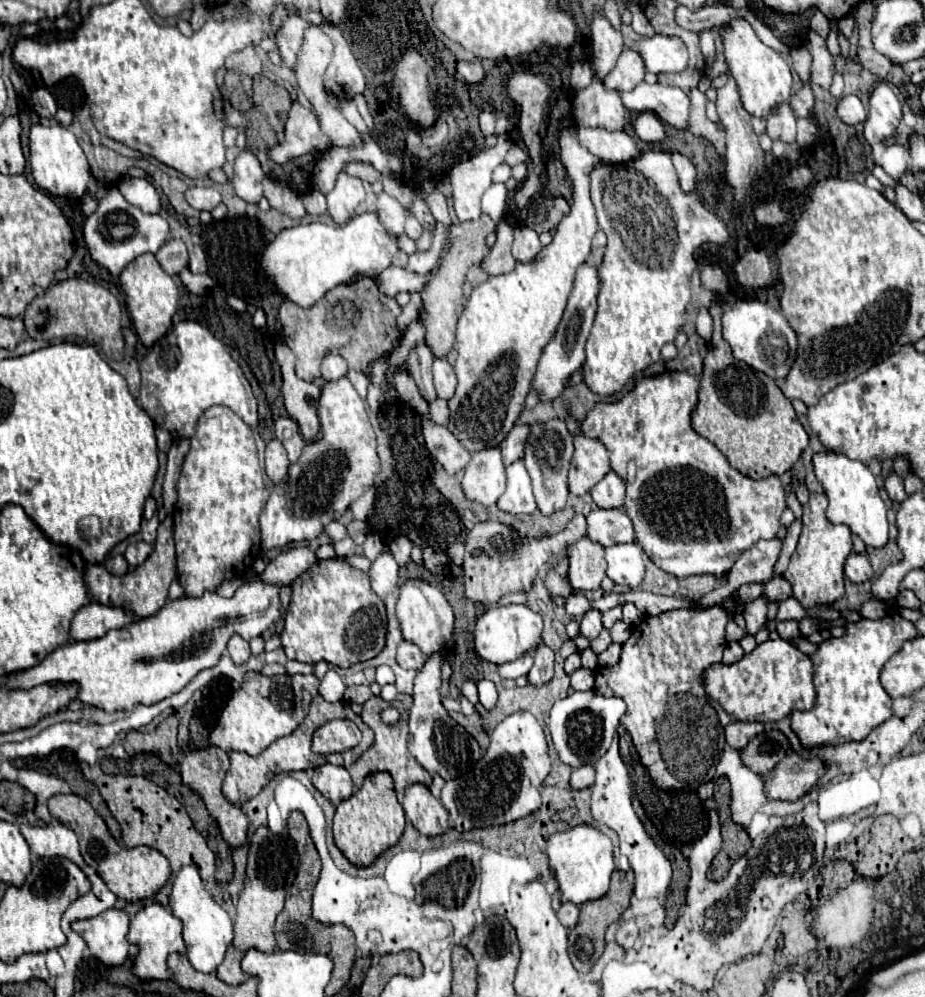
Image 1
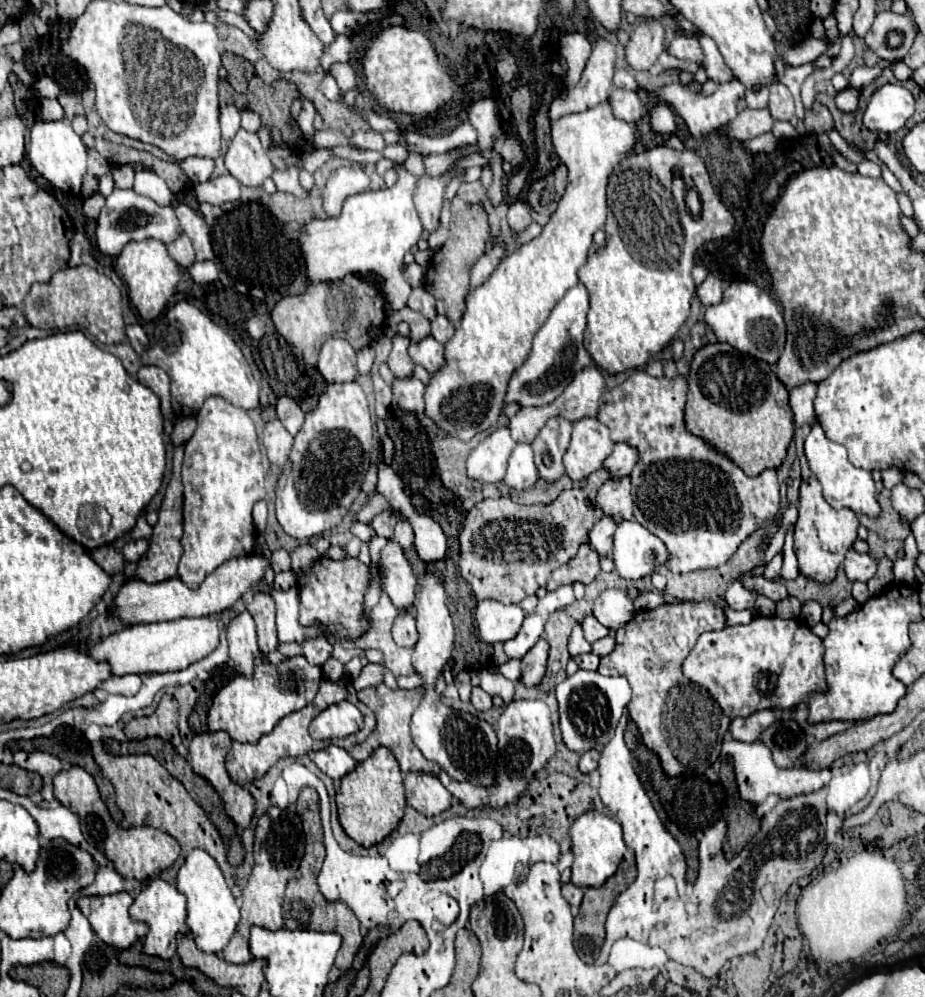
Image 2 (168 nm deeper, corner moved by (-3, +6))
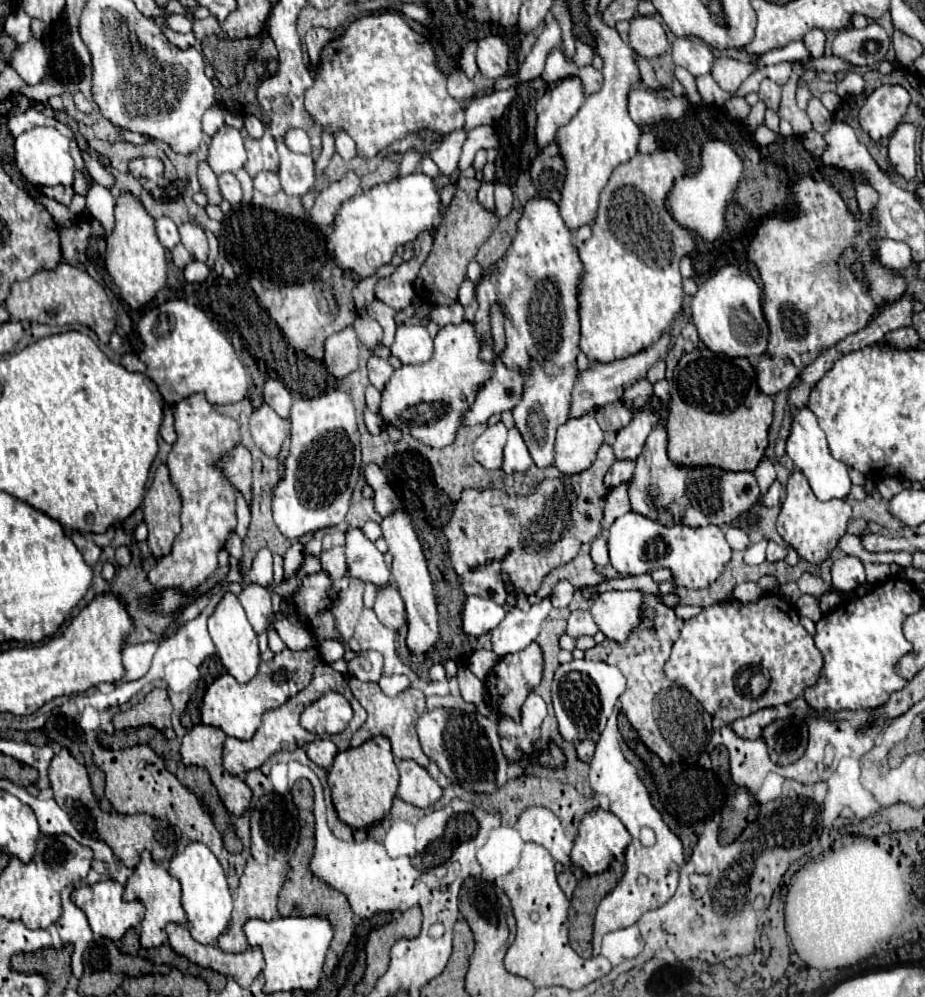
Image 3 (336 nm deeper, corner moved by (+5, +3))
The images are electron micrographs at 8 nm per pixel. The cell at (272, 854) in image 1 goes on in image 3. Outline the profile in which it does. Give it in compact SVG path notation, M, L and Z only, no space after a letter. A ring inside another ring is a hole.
M290 793L262 797L250 811L250 823L252 823L252 839L250 839L252 855L248 857L246 869L244 869L244 873L240 877L240 885L236 889L236 901L234 901L230 925L218 939L218 947L224 953L242 953L248 949L246 937L242 931L242 927L248 919L272 921L278 917L276 901L278 901L278 893L284 885L284 877L288 873L288 857L286 855L294 855L294 849L298 845L300 825L298 825L296 807L292 803Z

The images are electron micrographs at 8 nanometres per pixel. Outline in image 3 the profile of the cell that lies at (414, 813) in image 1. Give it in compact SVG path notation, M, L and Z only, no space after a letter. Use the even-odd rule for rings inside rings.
M400 761L398 771L400 771L398 797L402 801L406 801L414 807L420 807L420 809L428 809L442 797L440 785L418 763Z

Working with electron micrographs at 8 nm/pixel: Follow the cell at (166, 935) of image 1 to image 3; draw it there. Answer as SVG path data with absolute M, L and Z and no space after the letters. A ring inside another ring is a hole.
M148 851L142 853L138 867L132 871L132 877L124 891L124 901L140 901L146 907L146 917L142 921L142 931L140 931L140 945L144 949L160 947L166 943L168 923L178 923L178 925L186 923L186 915L180 905L180 883L174 877L170 877L170 873L164 871L160 863L152 861Z

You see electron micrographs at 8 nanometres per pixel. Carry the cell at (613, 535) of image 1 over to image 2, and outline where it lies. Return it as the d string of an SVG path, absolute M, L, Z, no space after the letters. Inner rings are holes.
M630 476L610 478L598 490L598 504L604 514L614 516L618 522L632 518L632 494L630 494Z

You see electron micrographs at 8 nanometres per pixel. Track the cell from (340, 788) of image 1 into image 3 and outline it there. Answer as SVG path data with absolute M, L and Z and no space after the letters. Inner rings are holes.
M316 739L316 741L312 741L312 743L306 745L306 755L318 767L322 767L324 771L328 771L332 767L336 753L338 753L338 749L336 749L336 745L330 739Z

